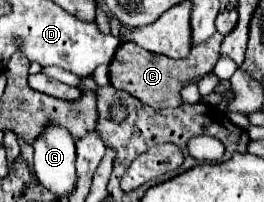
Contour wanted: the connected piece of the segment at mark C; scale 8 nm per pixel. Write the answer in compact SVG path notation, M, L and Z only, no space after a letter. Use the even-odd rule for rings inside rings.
M214 34L214 38L198 44L192 48L190 56L184 60L172 60L162 54L148 52L134 42L124 42L118 46L112 62L110 62L110 84L118 90L126 90L128 94L136 96L140 102L150 104L152 108L178 108L182 106L180 90L184 88L186 80L194 80L212 72L214 64L220 58L222 34Z

